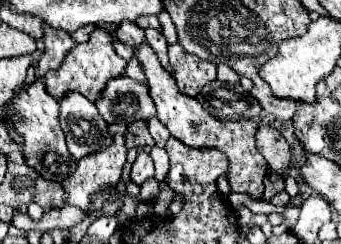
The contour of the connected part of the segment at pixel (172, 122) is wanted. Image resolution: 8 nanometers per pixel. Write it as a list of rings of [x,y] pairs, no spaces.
[[[142,45],[140,49],[134,51],[134,55],[142,61],[146,81],[150,87],[150,97],[154,99],[156,105],[156,117],[160,123],[170,131],[172,137],[182,141],[188,147],[196,149],[218,149],[226,155],[228,159],[228,183],[230,189],[236,193],[246,193],[252,199],[262,199],[264,195],[264,175],[268,171],[268,163],[264,161],[262,153],[256,149],[256,131],[258,123],[252,119],[238,119],[238,121],[218,121],[212,115],[204,111],[204,107],[198,103],[198,99],[182,95],[174,77],[160,65],[156,53],[148,47]]]

